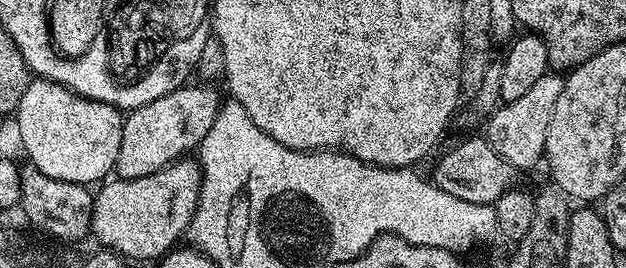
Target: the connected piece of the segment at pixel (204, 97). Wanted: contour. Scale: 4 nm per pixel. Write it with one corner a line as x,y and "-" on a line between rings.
178,86
169,96
153,100
141,108
130,111
124,117
121,128
121,146
117,148
114,173
120,178
149,176
161,168
170,166
180,158
190,155
209,130
209,124
217,116
221,97
211,86

